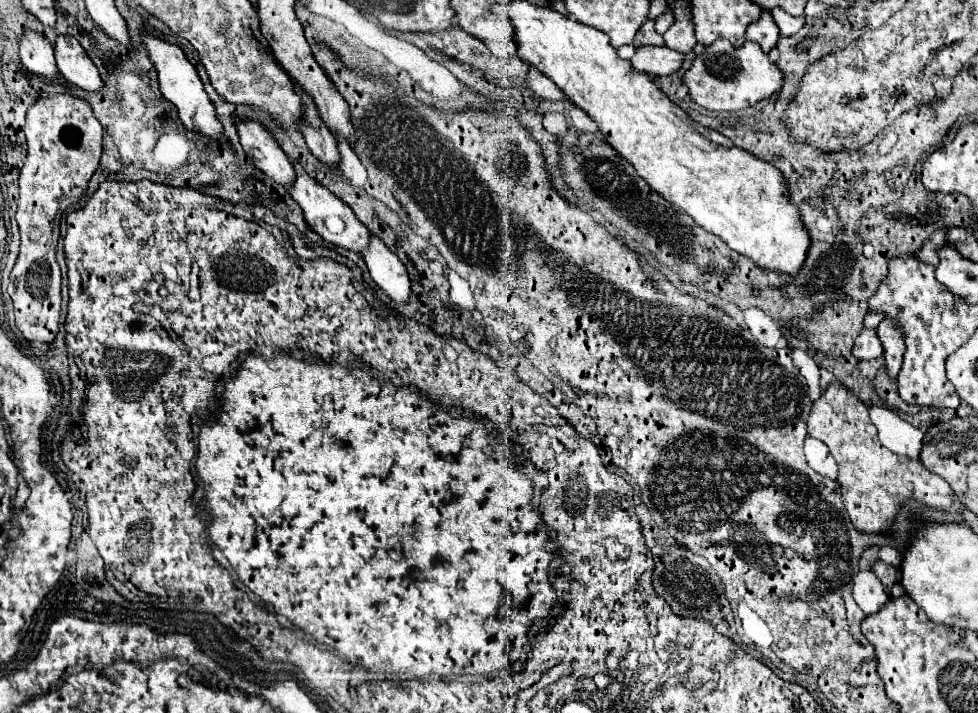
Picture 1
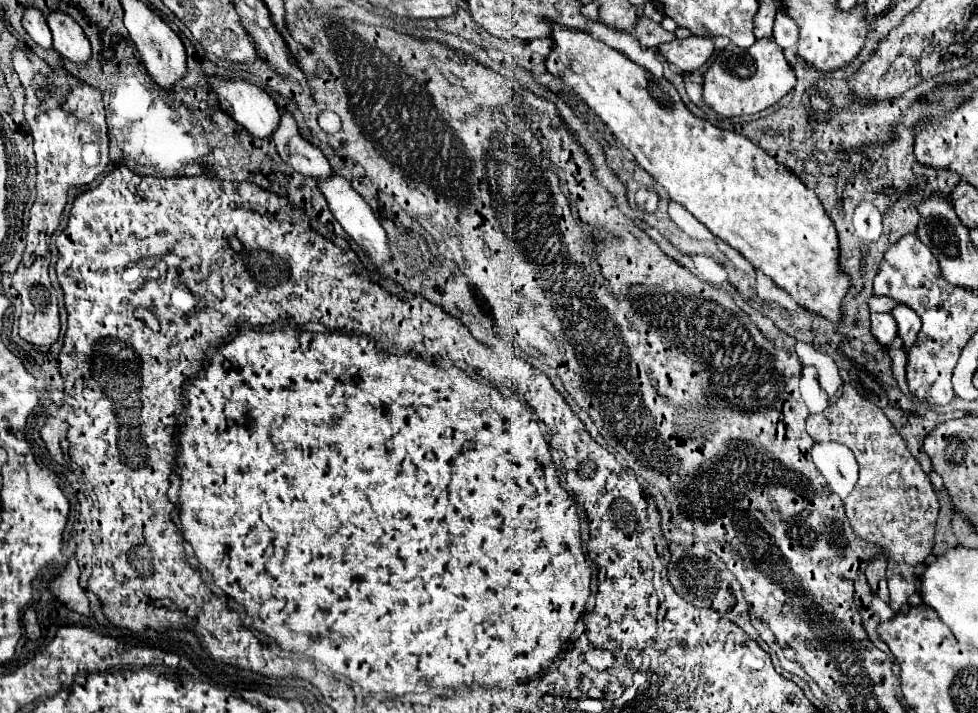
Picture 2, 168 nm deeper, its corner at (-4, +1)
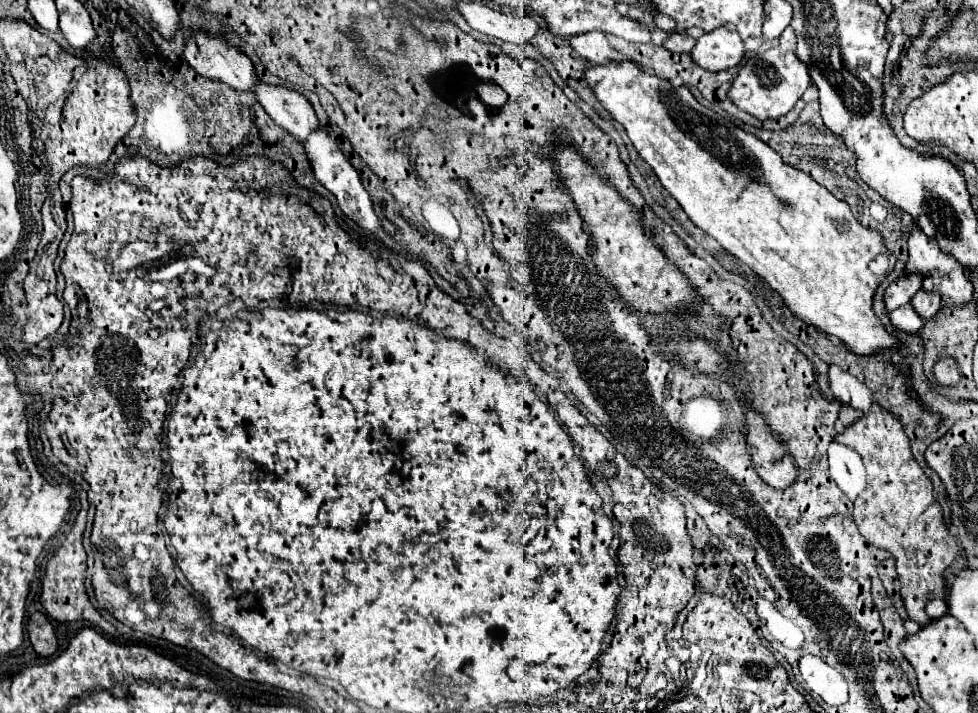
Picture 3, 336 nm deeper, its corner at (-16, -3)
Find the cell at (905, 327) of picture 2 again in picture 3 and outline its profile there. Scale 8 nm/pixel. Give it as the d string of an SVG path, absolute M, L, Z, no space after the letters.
M918 291L912 297L910 305L924 321L932 321L936 317L936 313L940 311L940 295L924 295L924 291Z

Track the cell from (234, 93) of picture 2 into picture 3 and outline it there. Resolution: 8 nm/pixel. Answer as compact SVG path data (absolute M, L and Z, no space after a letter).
M194 33L186 43L184 57L200 77L210 79L210 81L218 81L218 83L226 83L234 91L254 93L256 85L260 83L252 61L244 53L240 53L238 49L228 47L222 37L214 37L214 35L208 35L208 33Z

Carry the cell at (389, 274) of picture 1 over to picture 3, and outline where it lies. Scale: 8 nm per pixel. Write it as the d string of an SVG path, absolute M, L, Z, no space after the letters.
M322 129L322 131L314 131L306 143L306 155L308 155L308 161L312 165L312 171L316 175L316 179L338 199L338 205L342 209L342 213L346 217L350 217L354 223L358 223L360 227L364 227L366 231L370 231L372 235L382 231L382 221L380 217L374 213L374 207L372 207L372 201L370 201L370 195L366 193L366 189L362 187L362 181L360 181L360 175L358 171L350 165L350 161L340 153L338 145L334 143L334 139Z

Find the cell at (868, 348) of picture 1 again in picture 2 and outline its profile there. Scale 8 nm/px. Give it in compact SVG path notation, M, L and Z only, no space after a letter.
M872 313L872 333L882 345L890 345L896 337L896 321L890 313Z

